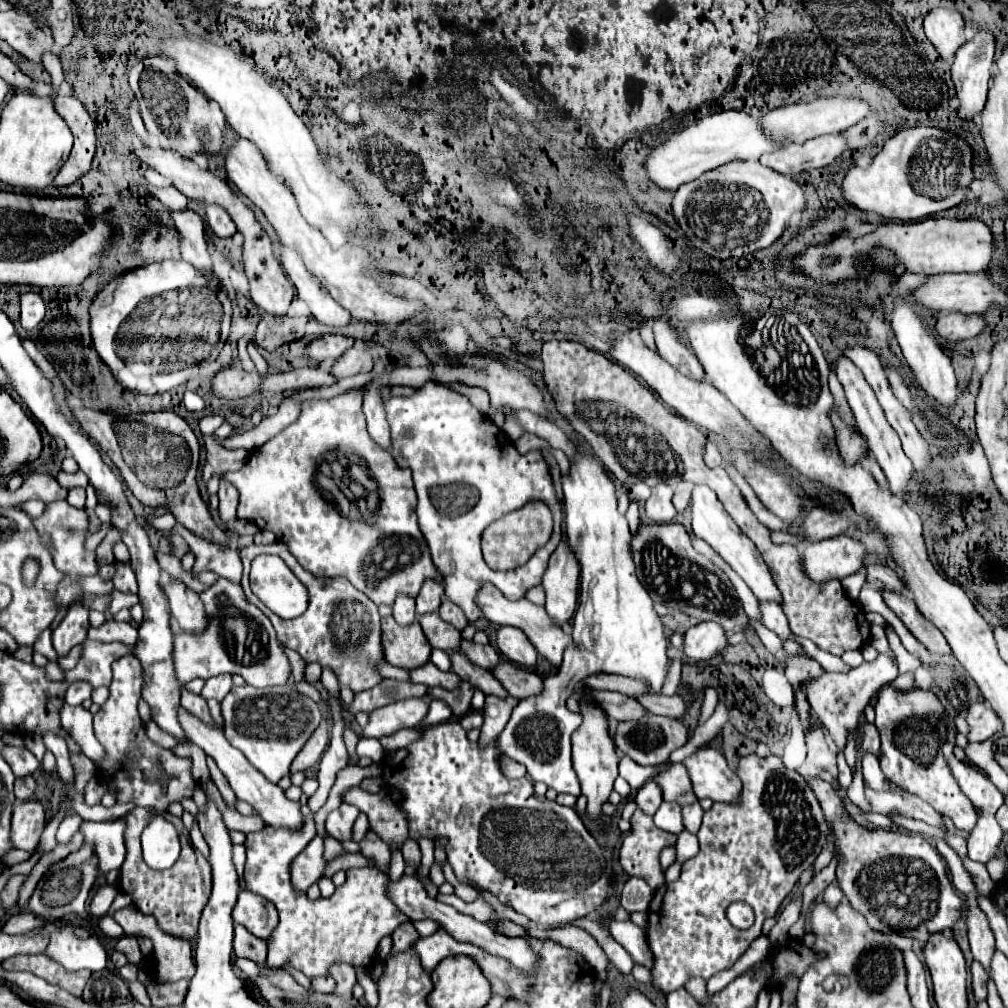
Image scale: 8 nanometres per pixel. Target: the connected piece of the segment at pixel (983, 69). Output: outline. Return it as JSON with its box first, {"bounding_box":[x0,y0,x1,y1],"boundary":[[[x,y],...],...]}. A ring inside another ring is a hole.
{"bounding_box":[952,29,996,119],"boundary":[[[980,29],[970,41],[966,41],[954,55],[952,63],[952,81],[956,83],[956,95],[960,97],[962,105],[958,109],[962,119],[974,119],[978,111],[984,109],[986,95],[988,95],[988,81],[990,81],[990,69],[994,63],[994,49],[996,49],[996,39],[992,31]]]}

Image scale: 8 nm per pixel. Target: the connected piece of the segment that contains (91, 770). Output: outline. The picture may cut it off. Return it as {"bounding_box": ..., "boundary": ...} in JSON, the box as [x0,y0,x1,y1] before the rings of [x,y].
{"bounding_box":[70,755,96,793],"boundary":[[[72,755],[70,761],[74,765],[74,785],[76,785],[76,791],[82,793],[82,789],[86,787],[86,783],[96,775],[96,767],[84,755]]]}

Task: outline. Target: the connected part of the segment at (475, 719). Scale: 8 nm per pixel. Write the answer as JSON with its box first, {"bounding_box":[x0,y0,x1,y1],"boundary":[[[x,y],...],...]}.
{"bounding_box":[460,711,482,731],"boundary":[[[470,711],[470,713],[466,713],[464,717],[460,717],[460,723],[464,725],[466,731],[476,729],[476,727],[482,725],[482,713],[480,713],[480,711]]]}

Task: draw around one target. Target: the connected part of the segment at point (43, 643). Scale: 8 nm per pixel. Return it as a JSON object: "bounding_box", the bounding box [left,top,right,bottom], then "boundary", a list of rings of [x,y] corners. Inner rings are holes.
{"bounding_box":[34,629,56,661],"boundary":[[[48,629],[48,631],[42,631],[42,635],[40,635],[40,643],[34,643],[34,651],[38,651],[38,653],[42,653],[44,657],[48,657],[50,661],[56,661],[56,651],[54,651],[54,647],[52,647],[52,639],[50,639],[50,635],[52,635],[52,629]]]}

